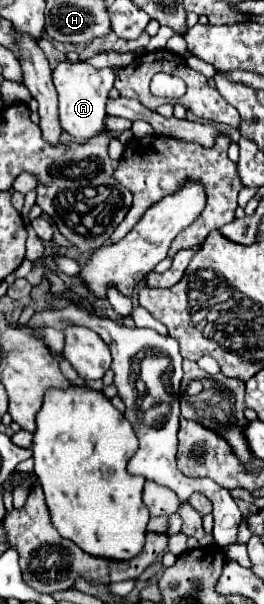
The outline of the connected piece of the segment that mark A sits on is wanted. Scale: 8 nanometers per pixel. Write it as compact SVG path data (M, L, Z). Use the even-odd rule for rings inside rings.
M59 62L53 70L53 84L59 94L59 120L75 140L89 140L105 132L105 104L113 88L115 74L111 68L95 68L89 62Z

